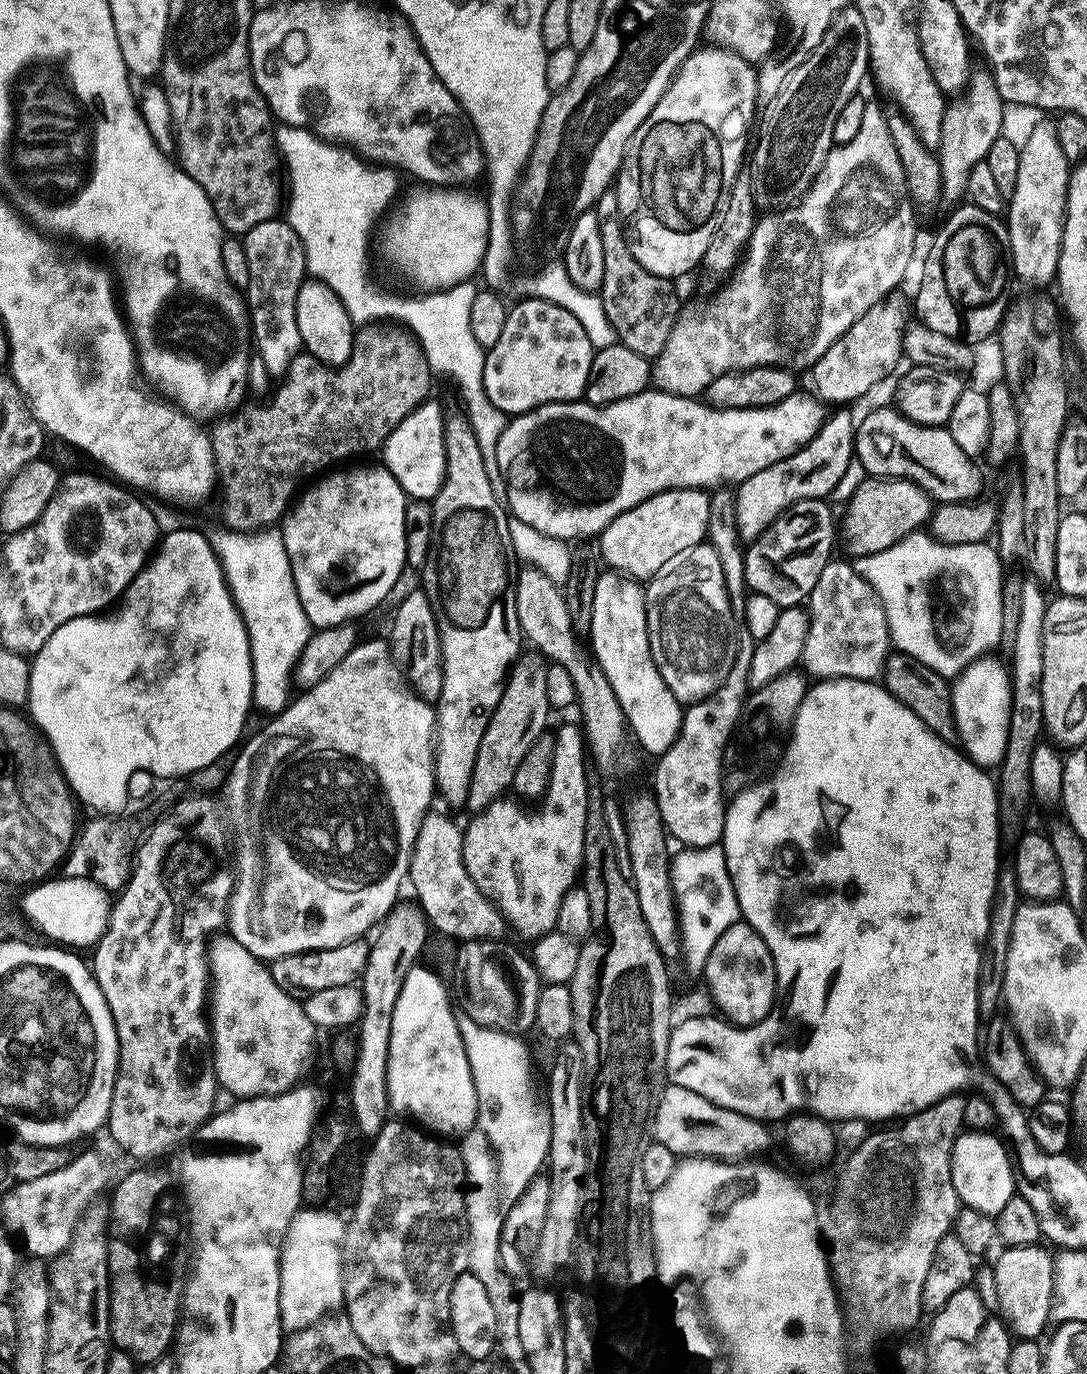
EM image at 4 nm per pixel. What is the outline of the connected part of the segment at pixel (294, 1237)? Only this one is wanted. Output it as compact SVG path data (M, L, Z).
M308 1206L296 1213L295 1218L288 1227L288 1237L284 1240L284 1251L280 1258L280 1323L285 1333L291 1334L301 1332L311 1324L321 1323L325 1319L327 1312L332 1312L336 1307L343 1305L346 1300L344 1292L344 1252L340 1247L344 1244L344 1220L336 1212L323 1212L325 1209L320 1206Z

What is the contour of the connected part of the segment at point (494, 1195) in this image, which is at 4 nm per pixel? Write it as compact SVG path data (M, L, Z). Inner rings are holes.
M456 1012L458 1030L462 1034L462 1042L466 1050L466 1058L470 1062L470 1070L474 1078L474 1086L478 1094L478 1114L471 1130L462 1137L459 1145L460 1153L464 1155L464 1171L470 1187L467 1189L466 1218L469 1233L484 1232L488 1228L487 1220L491 1218L493 1225L504 1223L510 1206L518 1202L526 1187L524 1168L544 1168L548 1155L549 1125L536 1113L532 1102L532 1092L527 1081L528 1048L519 1035L510 1032L499 1032L486 1026L478 1026L474 1018L465 1012Z

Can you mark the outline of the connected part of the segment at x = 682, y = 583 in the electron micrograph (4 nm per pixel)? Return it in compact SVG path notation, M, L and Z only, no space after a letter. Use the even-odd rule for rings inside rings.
M708 542L695 544L679 562L647 581L644 605L650 654L681 705L695 704L718 690L734 666L738 639L738 616L732 613L719 554Z

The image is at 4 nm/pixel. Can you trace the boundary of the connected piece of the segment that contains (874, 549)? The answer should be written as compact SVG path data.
M867 478L854 490L854 494L843 509L844 520L839 521L838 536L842 548L852 558L878 554L906 538L911 532L920 530L929 523L934 511L934 501L923 492L915 480L903 478Z

